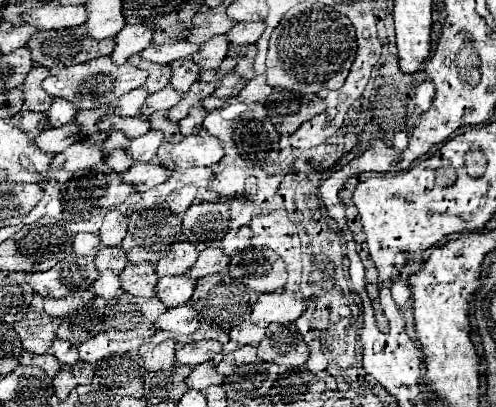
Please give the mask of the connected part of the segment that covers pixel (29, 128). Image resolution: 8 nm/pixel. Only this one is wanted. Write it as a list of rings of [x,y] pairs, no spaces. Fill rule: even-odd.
[[[20,112],[18,114],[18,128],[30,136],[30,138],[36,138],[44,128],[48,128],[46,124],[46,114],[44,112]]]

